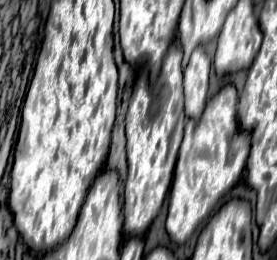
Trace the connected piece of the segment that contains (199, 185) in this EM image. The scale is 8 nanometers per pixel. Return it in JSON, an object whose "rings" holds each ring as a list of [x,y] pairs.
{"rings":[[[233,83],[225,85],[207,99],[199,119],[187,119],[165,221],[165,229],[175,243],[185,243],[193,231],[207,221],[217,201],[239,181],[249,157],[249,145],[251,131],[241,129],[237,121],[237,89]]]}

